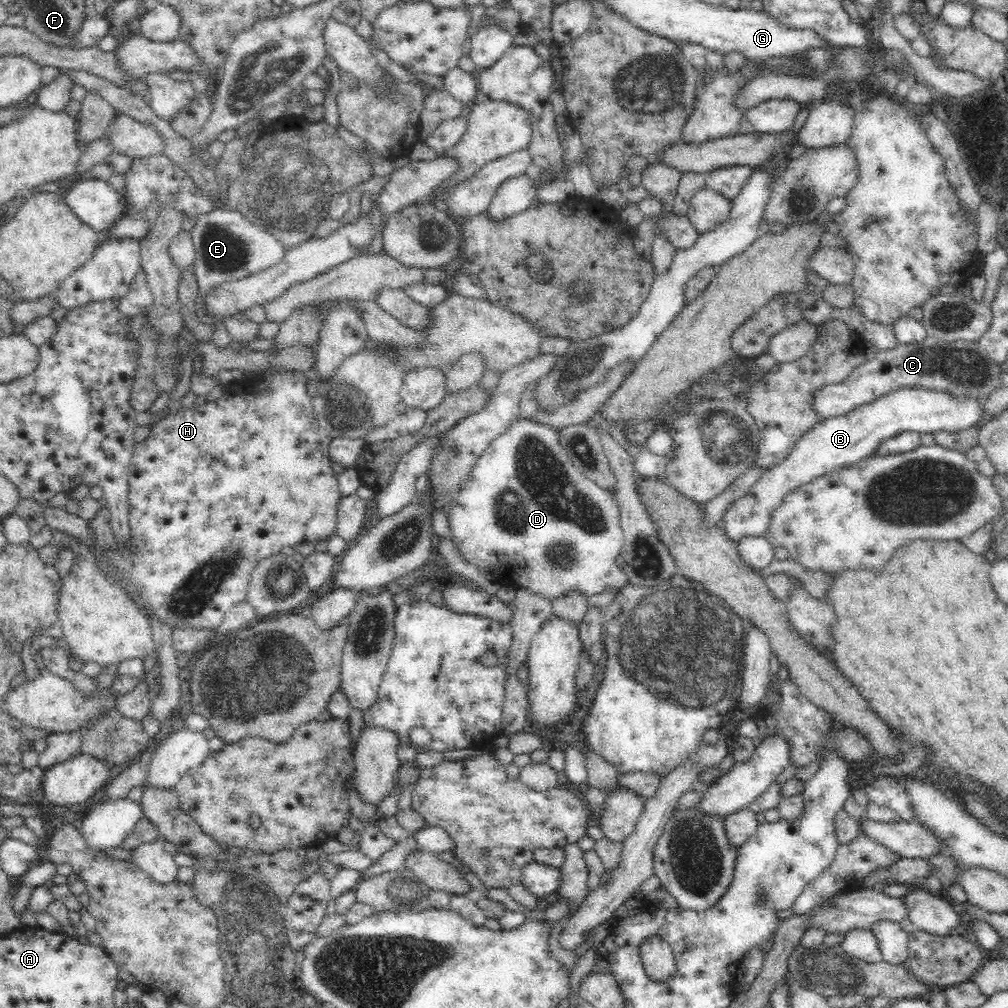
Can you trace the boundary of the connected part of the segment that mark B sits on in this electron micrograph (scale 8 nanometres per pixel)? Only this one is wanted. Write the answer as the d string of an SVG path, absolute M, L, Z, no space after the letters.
M904 387L858 406L842 416L821 420L792 446L781 463L764 470L746 494L726 508L721 521L722 529L734 542L743 536L761 535L768 528L772 510L782 502L784 494L795 489L795 486L872 455L879 442L900 432L928 434L940 430L958 432L972 426L978 427L983 422L983 404L984 400L959 398L944 390Z

